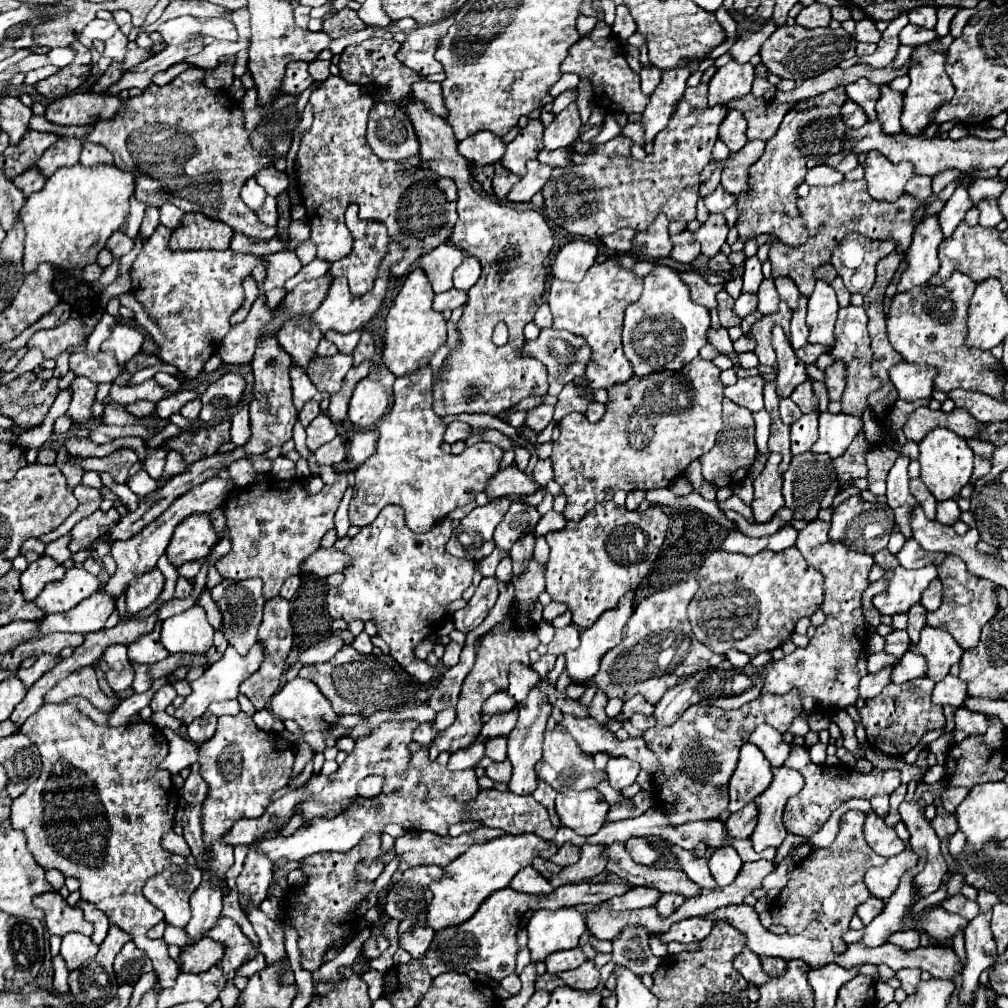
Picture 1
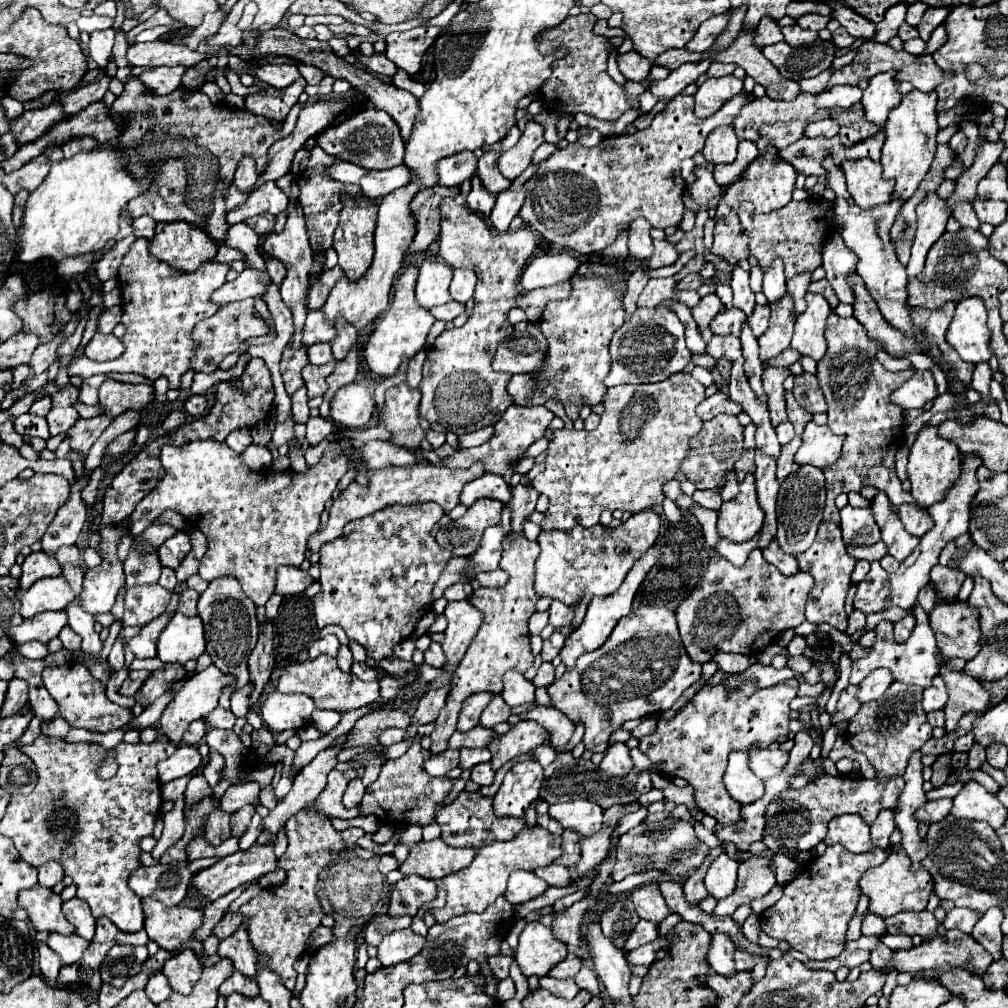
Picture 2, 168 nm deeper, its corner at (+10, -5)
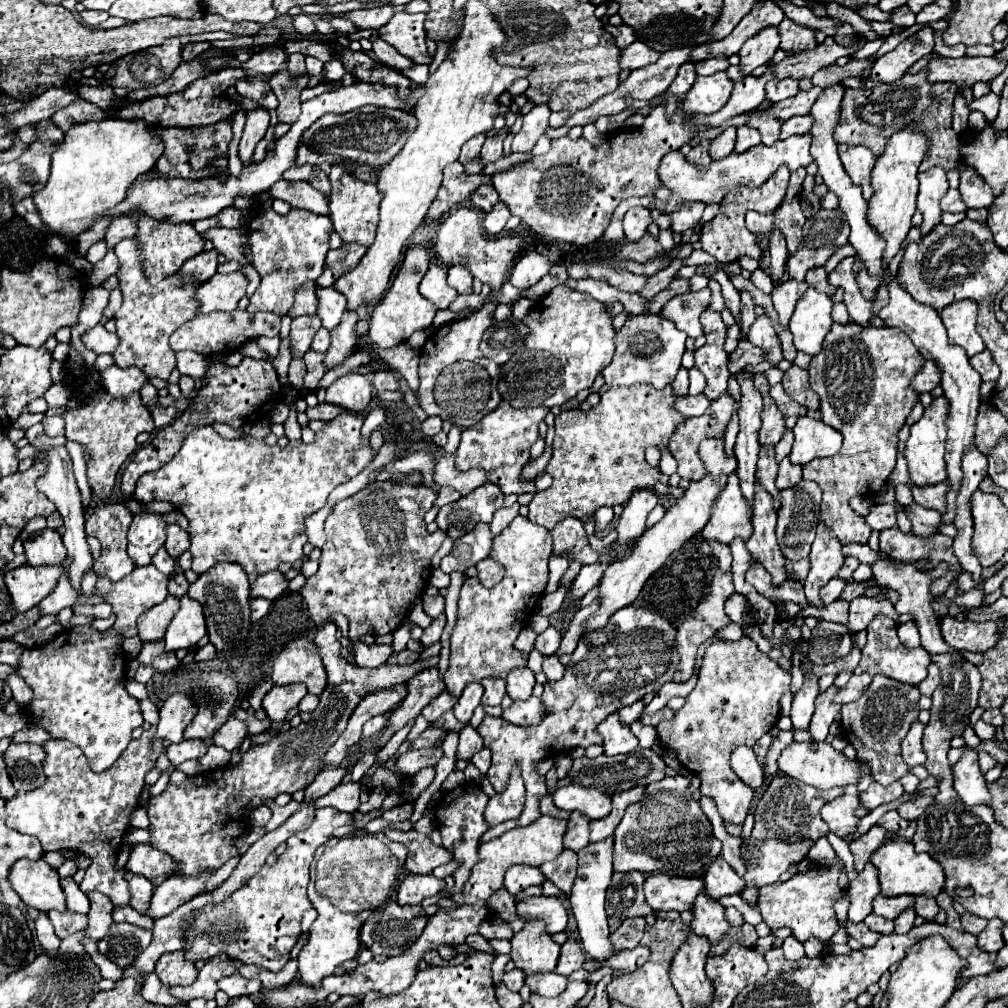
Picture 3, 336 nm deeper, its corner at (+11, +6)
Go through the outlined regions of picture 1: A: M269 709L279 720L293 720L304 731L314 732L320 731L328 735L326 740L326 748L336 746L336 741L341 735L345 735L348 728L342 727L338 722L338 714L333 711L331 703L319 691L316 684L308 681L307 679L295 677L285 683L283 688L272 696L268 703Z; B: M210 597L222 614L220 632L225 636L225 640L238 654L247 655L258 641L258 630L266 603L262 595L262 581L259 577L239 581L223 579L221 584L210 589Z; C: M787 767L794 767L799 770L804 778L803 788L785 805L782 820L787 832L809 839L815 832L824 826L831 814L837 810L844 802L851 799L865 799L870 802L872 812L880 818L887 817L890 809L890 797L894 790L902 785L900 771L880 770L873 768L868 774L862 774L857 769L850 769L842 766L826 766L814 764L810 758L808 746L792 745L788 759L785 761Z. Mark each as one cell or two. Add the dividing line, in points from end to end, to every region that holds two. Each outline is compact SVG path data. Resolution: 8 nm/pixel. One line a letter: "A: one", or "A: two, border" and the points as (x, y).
A: one
B: one
C: one

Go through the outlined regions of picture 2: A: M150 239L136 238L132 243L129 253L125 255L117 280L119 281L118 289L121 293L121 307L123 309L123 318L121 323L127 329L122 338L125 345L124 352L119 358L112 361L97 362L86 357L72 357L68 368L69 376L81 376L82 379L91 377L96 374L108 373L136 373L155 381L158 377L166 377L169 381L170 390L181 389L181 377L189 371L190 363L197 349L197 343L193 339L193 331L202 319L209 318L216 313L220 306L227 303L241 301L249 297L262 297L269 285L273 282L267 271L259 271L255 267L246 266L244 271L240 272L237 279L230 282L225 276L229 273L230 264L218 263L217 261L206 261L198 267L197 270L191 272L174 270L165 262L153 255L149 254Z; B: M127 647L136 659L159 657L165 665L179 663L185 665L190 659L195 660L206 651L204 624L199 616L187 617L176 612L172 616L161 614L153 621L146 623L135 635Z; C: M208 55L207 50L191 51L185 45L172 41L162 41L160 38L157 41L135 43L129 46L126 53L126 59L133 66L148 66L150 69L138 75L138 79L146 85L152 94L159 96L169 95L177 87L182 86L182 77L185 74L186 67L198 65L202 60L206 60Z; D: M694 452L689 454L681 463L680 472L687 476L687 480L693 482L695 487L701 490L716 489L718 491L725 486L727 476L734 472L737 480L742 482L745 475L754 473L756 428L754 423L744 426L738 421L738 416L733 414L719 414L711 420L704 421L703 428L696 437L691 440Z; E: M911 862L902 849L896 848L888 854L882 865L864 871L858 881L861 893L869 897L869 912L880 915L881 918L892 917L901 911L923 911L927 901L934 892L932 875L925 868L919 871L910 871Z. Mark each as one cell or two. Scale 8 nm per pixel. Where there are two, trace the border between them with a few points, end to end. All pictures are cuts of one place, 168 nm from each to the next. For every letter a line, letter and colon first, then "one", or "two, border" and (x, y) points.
A: two, border (226, 280), (211, 296), (211, 300), (219, 306)
B: two, border (171, 616), (157, 637), (157, 656)
C: two, border (150, 68), (161, 65), (182, 65), (185, 68)
D: two, border (744, 426), (743, 448), (734, 463), (734, 471)
E: one

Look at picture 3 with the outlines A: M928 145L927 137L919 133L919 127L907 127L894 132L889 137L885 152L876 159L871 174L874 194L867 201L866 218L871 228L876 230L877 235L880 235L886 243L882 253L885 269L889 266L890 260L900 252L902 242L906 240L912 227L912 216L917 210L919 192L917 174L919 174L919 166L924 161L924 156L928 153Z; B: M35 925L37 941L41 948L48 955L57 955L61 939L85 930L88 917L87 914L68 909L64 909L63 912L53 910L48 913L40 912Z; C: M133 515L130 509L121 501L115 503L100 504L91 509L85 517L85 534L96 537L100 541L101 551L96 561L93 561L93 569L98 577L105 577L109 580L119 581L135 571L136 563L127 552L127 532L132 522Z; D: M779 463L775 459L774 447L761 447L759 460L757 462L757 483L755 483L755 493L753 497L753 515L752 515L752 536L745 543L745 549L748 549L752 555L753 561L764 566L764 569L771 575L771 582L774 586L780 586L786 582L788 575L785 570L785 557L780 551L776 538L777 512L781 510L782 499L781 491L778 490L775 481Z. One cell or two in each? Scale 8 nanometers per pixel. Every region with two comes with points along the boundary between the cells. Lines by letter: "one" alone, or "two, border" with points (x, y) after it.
A: one
B: two, border (47, 913), (54, 932), (60, 939)
C: one
D: two, border (757, 483), (771, 497), (772, 506), (776, 513)

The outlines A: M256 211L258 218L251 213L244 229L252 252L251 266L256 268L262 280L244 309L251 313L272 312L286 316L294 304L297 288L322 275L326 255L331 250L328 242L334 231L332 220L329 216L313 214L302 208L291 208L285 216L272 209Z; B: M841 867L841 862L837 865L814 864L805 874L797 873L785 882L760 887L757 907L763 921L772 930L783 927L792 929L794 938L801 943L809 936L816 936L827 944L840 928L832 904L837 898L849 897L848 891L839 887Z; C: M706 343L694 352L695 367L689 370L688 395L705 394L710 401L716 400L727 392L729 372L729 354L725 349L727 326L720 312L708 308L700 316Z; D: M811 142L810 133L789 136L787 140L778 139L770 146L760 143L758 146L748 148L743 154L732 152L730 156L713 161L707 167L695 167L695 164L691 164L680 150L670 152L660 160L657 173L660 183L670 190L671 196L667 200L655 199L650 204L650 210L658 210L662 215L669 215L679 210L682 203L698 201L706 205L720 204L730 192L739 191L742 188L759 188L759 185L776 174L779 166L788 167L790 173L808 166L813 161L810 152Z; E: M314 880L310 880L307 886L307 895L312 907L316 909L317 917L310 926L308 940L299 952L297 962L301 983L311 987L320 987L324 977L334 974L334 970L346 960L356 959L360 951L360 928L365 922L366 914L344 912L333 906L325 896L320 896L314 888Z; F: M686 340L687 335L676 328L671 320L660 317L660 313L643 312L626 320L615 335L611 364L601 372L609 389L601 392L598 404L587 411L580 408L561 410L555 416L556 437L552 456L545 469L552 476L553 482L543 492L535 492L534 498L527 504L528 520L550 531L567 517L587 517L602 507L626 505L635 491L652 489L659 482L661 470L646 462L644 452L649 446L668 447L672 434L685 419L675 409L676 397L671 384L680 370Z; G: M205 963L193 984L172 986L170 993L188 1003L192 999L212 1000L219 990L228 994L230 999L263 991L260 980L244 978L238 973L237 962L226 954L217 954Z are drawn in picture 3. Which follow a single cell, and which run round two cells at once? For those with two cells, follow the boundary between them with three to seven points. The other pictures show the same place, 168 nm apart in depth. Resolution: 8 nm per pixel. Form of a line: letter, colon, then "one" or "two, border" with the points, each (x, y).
A: one
B: one
C: two, border (694, 367), (703, 375), (705, 381), (703, 392)
D: one
E: one
F: two, border (671, 385), (666, 385), (659, 389), (649, 383), (633, 383), (609, 387)
G: two, border (237, 971), (229, 976), (224, 976), (217, 983), (219, 989)

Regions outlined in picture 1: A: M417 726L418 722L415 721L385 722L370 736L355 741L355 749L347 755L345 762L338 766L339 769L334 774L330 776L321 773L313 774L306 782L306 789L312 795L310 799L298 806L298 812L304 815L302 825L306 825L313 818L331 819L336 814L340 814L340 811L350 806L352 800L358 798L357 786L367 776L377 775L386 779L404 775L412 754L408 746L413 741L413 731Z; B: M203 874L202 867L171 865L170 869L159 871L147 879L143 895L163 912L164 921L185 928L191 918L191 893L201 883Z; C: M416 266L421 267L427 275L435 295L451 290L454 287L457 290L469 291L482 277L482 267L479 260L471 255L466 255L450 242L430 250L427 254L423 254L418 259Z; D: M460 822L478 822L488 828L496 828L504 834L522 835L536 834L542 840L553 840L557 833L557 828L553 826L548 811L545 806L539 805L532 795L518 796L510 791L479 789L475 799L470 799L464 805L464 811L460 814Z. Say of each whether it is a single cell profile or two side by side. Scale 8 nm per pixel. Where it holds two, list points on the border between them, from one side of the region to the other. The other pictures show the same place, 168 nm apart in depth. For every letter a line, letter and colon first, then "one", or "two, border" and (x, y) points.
A: one
B: one
C: two, border (465, 254), (452, 274), (451, 279), (454, 286)
D: one

